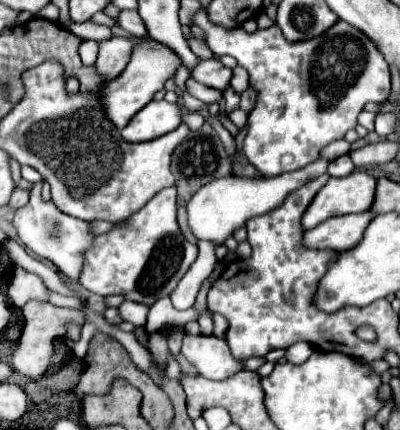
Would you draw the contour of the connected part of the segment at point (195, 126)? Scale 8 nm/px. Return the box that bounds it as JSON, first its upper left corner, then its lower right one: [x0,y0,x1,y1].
[183,110,205,130]

